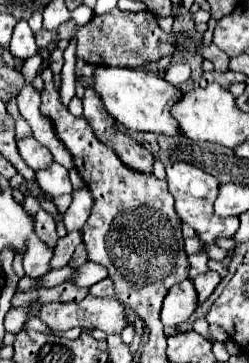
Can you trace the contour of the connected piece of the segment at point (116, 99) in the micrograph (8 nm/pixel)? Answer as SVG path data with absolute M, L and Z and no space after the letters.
M97 67L93 87L101 95L107 113L115 117L125 129L129 131L149 131L149 133L163 133L181 137L179 123L171 117L171 105L183 97L183 93L165 81L163 77L143 71L143 69L125 69L125 67Z

